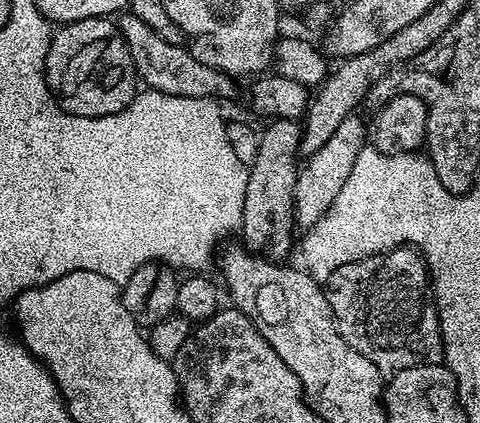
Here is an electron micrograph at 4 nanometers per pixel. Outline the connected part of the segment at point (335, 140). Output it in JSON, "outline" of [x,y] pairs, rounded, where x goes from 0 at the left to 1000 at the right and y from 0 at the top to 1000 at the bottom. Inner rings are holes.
{"outline":[[[744,265],[723,272],[715,293],[690,312],[681,340],[646,366],[621,400],[619,433],[610,447],[610,511],[621,537],[642,539],[658,530],[694,489],[698,463],[706,463],[706,444],[723,435],[723,416],[731,416],[731,397],[740,397],[748,359],[765,345],[765,288],[760,298],[748,272]]]}

